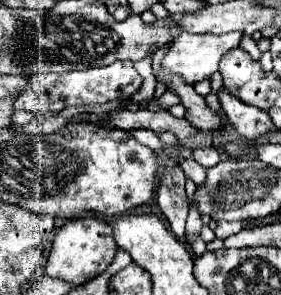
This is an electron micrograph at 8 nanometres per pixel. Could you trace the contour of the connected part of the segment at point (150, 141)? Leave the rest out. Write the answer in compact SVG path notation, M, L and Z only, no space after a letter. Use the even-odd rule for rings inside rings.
M133 129L133 131L129 131L141 145L145 145L145 147L149 147L153 153L155 153L155 157L161 157L163 153L161 153L161 141L159 141L159 137L153 133L153 131L147 131L147 129Z

